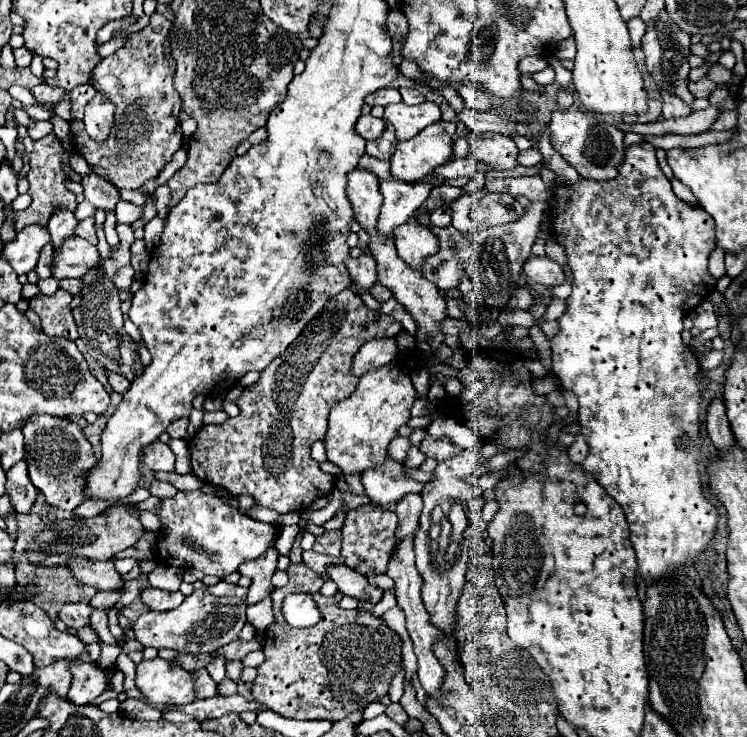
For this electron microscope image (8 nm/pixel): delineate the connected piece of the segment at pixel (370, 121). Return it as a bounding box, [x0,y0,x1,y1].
[356,115,384,141]

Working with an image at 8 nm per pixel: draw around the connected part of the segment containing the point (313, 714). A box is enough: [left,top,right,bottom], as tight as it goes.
[250,563,402,721]

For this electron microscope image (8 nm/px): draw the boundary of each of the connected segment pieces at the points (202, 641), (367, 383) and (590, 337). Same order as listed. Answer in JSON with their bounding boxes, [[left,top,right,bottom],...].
[[134,589,246,653],[324,363,416,473],[550,143,718,579]]

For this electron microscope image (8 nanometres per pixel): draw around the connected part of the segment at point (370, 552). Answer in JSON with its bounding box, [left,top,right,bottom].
[340,503,398,577]

